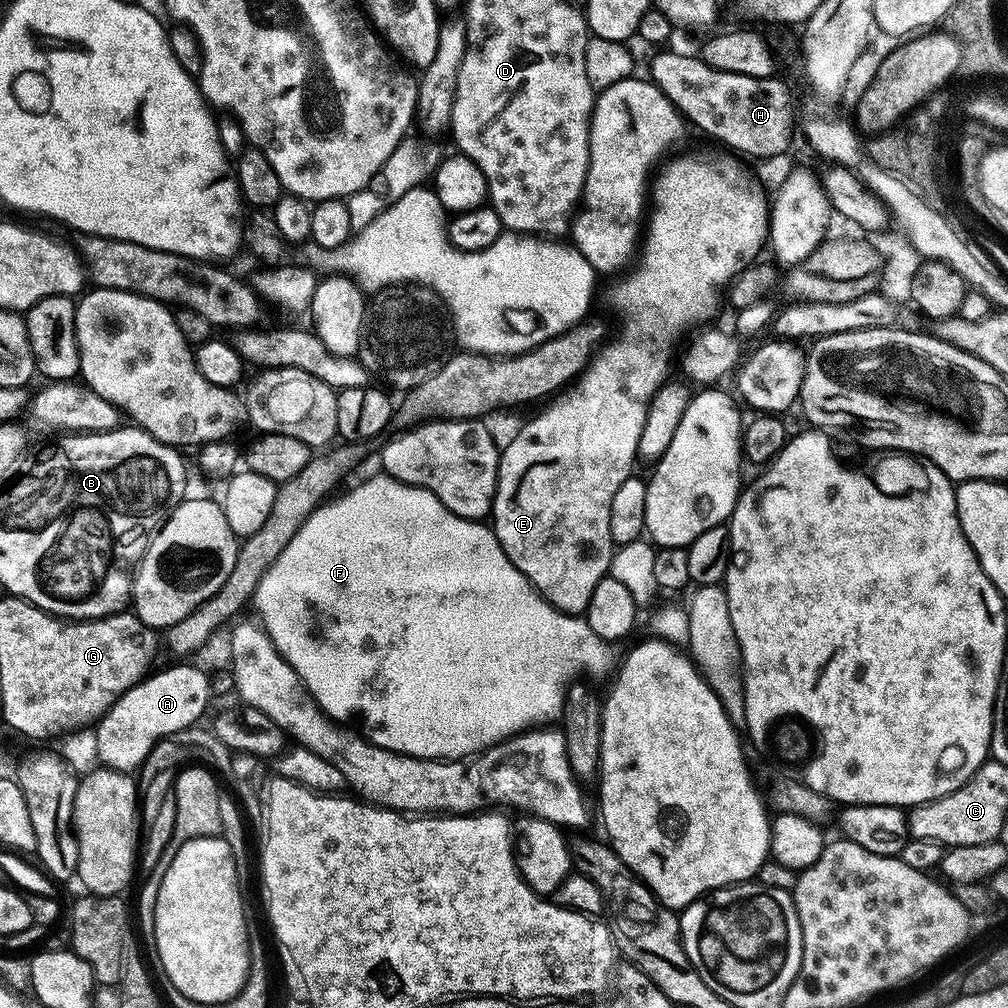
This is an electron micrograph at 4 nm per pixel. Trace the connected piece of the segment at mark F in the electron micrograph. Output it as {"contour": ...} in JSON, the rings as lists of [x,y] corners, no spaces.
{"contour":[[[387,474],[379,475],[374,477],[373,480],[366,481],[365,484],[358,485],[357,488],[350,489],[345,496],[337,495],[335,498],[329,499],[327,502],[321,504],[316,511],[309,514],[307,522],[300,527],[298,534],[294,534],[294,538],[290,538],[286,550],[282,550],[282,554],[278,554],[274,566],[270,566],[270,570],[266,570],[266,574],[260,579],[260,585],[256,587],[254,608],[256,604],[257,610],[260,611],[261,617],[259,616],[259,619],[270,634],[274,646],[283,654],[285,662],[296,672],[297,681],[303,687],[307,688],[312,699],[320,705],[325,717],[331,718],[336,722],[341,722],[340,720],[346,719],[347,716],[361,716],[364,719],[365,726],[372,731],[370,740],[376,747],[384,748],[388,752],[398,752],[402,756],[416,756],[419,760],[458,760],[461,758],[471,758],[483,752],[485,748],[492,748],[495,744],[501,744],[503,740],[507,740],[508,737],[516,735],[517,732],[531,729],[533,726],[539,725],[544,721],[555,721],[552,719],[555,716],[557,719],[563,713],[564,696],[568,693],[568,686],[573,683],[575,677],[572,675],[575,672],[582,671],[583,668],[590,667],[595,660],[602,659],[607,654],[609,645],[605,641],[600,640],[598,634],[594,634],[594,630],[590,630],[587,619],[581,618],[580,616],[569,616],[567,612],[559,612],[555,606],[549,604],[536,591],[536,587],[516,569],[514,562],[510,562],[510,558],[506,558],[506,550],[502,550],[496,533],[492,531],[487,523],[455,516],[433,492],[428,492],[425,488],[416,488],[412,484],[404,484],[400,480],[392,479]]]}

